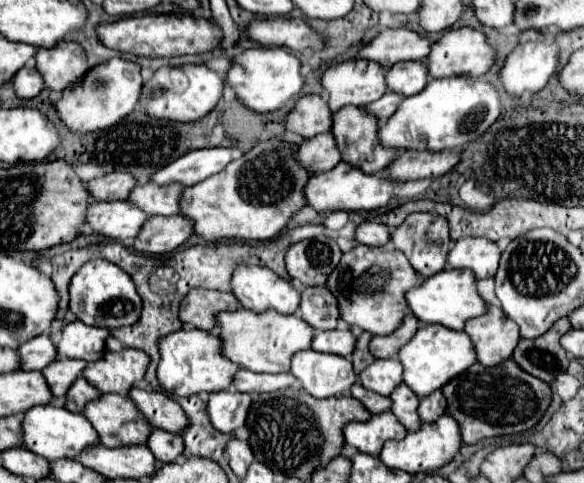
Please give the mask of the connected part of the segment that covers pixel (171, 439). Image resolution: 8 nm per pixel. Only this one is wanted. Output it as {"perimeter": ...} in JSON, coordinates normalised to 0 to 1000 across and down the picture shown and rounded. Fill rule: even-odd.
{"perimeter":[[[262,888],[259,892],[252,925],[262,934],[262,942],[276,959],[300,959],[313,942],[310,901],[289,896],[289,892],[276,892],[276,888]]]}

